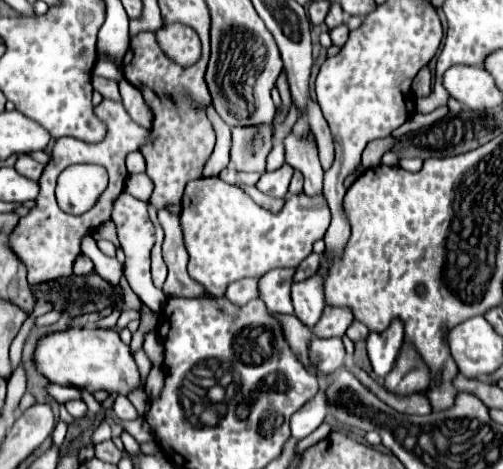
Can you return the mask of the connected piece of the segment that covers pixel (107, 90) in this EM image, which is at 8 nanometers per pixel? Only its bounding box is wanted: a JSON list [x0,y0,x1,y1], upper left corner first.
[91,77,121,102]

